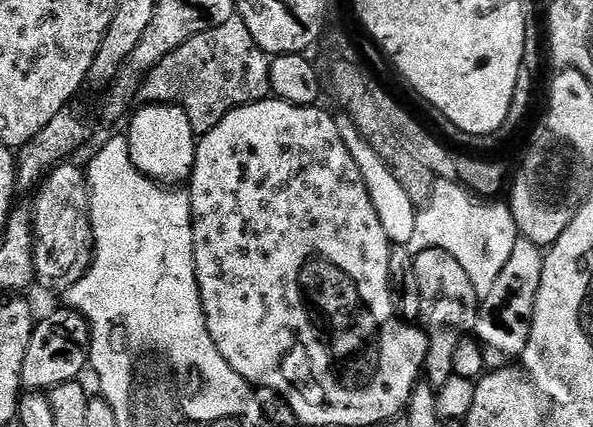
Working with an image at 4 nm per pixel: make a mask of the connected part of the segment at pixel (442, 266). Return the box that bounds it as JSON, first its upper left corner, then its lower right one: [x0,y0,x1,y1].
[414,249,481,390]

